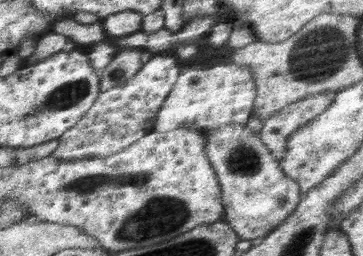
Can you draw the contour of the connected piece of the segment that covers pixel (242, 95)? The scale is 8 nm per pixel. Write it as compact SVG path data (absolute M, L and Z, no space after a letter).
M223 59L218 64L184 65L179 81L159 110L154 132L164 133L179 128L220 129L224 125L242 125L254 112L258 87L250 65L236 65Z

